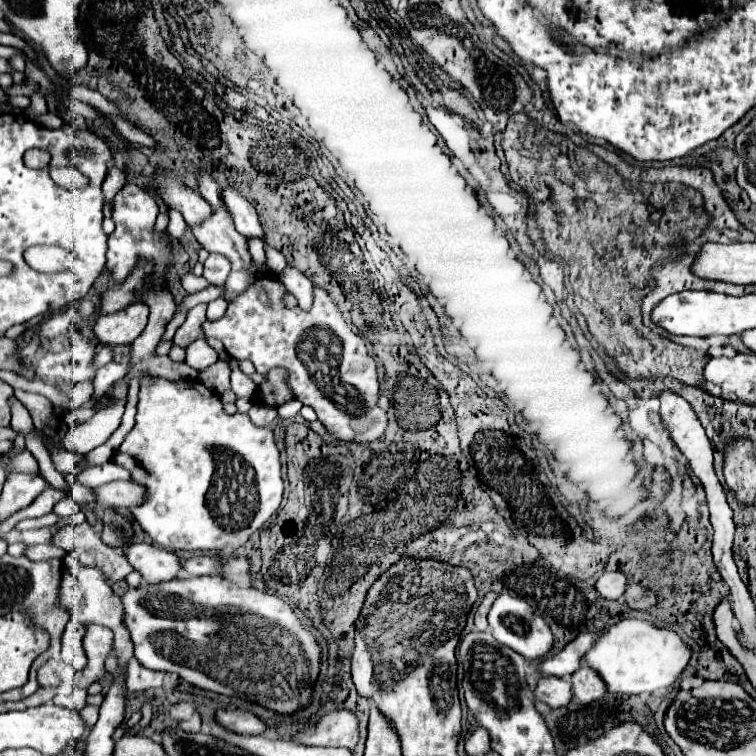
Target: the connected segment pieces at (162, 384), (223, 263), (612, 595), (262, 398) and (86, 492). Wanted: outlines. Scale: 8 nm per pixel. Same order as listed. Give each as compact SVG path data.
M145 377L141 381L133 431L111 459L129 471L131 481L145 487L145 501L127 511L141 529L165 549L237 551L279 509L283 495L279 449L271 427L255 425L249 415L225 413L221 399L203 383Z
M209 253L207 261L205 261L205 273L203 273L203 277L207 281L211 281L213 285L223 285L229 271L231 271L231 261L225 255Z
M619 571L617 573L603 573L597 579L595 589L605 599L621 599L627 589L627 575L619 573Z
M273 369L267 375L267 383L263 383L259 387L259 391L255 393L255 403L261 405L271 405L271 407L279 407L287 401L293 399L291 389L285 385L285 369Z
M77 483L75 487L69 487L67 491L69 491L69 495L71 495L77 503L95 503L95 499L91 497L91 489L85 487L85 485L81 485L81 483Z

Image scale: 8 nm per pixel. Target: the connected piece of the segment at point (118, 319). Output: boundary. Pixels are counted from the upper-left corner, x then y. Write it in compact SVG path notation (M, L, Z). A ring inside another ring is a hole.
M133 303L121 311L101 315L93 327L97 339L109 345L133 343L145 329L149 307L145 303Z

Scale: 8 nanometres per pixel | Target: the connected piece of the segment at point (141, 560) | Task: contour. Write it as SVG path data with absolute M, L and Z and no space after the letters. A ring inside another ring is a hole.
M133 541L123 549L123 555L133 565L133 569L141 571L145 583L161 583L175 579L181 567L181 559L175 553L147 543Z

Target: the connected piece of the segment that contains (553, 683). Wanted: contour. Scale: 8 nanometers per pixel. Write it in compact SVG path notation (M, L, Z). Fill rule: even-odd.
M543 677L535 689L535 697L553 709L567 707L573 699L573 685L567 679Z

